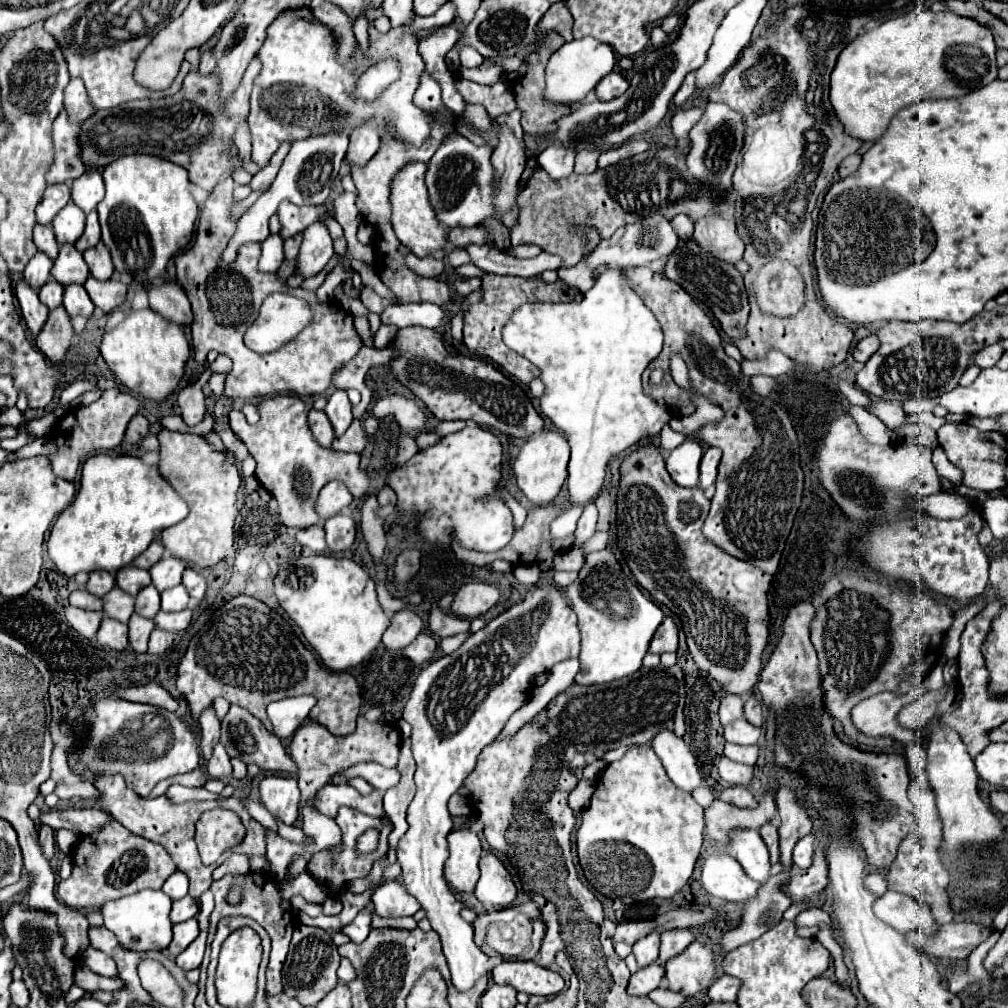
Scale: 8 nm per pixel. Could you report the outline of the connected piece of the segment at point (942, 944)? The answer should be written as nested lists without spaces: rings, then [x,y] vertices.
[[[951,922],[937,926],[931,934],[925,934],[923,930],[905,932],[905,938],[915,950],[923,954],[957,962],[965,960],[989,934],[989,928],[981,928],[971,922]]]

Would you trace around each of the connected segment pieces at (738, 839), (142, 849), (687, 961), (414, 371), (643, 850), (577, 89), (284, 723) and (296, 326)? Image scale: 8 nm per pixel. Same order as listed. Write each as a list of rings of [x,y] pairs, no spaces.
[[[733,828],[729,830],[729,840],[725,842],[723,852],[731,858],[737,858],[747,876],[757,882],[767,882],[769,878],[769,852],[757,830],[751,828]]]
[[[111,822],[101,832],[83,836],[71,854],[73,874],[57,884],[57,896],[63,904],[81,910],[99,910],[105,902],[135,894],[143,888],[161,888],[177,870],[163,846],[135,836],[125,826]]]
[[[695,940],[683,954],[671,958],[665,964],[667,988],[683,992],[687,998],[695,996],[717,976],[717,960],[711,948],[705,948],[705,940]]]
[[[421,326],[403,328],[397,332],[397,336],[389,344],[389,348],[399,352],[399,356],[389,362],[393,376],[405,388],[409,388],[419,400],[423,400],[423,404],[431,410],[431,414],[437,420],[473,420],[475,424],[479,424],[483,428],[491,428],[491,430],[495,428],[495,434],[507,434],[511,438],[529,438],[531,434],[543,430],[543,418],[533,408],[525,384],[505,376],[501,370],[497,370],[487,360],[473,358],[467,354],[457,356],[455,352],[451,356],[451,352],[445,350],[445,342],[443,342],[443,336],[439,332],[429,330],[429,328],[421,328]]]
[[[649,744],[633,746],[621,760],[611,762],[595,784],[591,804],[581,812],[581,826],[575,832],[579,864],[587,882],[607,898],[621,898],[625,904],[653,898],[673,898],[691,878],[699,848],[703,844],[703,808],[689,792],[677,788]]]
[[[593,36],[565,42],[557,52],[553,52],[545,68],[543,100],[549,104],[565,104],[565,106],[577,104],[579,100],[585,100],[585,96],[593,92],[599,80],[605,78],[613,68],[615,68],[615,54],[609,44],[595,40]]]
[[[295,696],[271,702],[267,706],[267,716],[273,724],[273,734],[281,740],[291,738],[297,732],[297,728],[307,720],[313,706],[313,696]]]
[[[271,294],[263,302],[259,318],[245,332],[245,344],[259,354],[273,352],[293,340],[311,318],[313,314],[305,300],[289,294]]]

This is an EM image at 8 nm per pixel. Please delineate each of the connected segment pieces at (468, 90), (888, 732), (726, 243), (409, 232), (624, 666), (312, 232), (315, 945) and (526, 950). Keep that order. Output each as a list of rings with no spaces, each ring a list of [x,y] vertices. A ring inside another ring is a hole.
[[[455,78],[455,88],[465,98],[465,102],[475,102],[475,104],[487,106],[489,108],[489,114],[493,118],[515,110],[513,92],[503,82],[485,86],[485,84],[477,84],[477,82],[465,80],[465,78]]]
[[[913,690],[905,696],[881,692],[877,696],[871,696],[859,702],[853,708],[851,716],[855,726],[869,736],[891,736],[903,744],[911,744],[911,742],[917,742],[921,734],[909,728],[903,728],[897,722],[899,710],[911,702],[913,702]]]
[[[707,214],[695,224],[695,242],[717,260],[729,264],[739,262],[745,250],[745,244],[737,234],[735,222],[721,214]]]
[[[409,162],[405,164],[391,182],[391,226],[395,236],[403,246],[407,246],[419,258],[431,256],[433,250],[441,248],[447,242],[445,228],[437,222],[433,208],[429,206],[429,194],[425,190],[425,170],[427,164],[423,162]]]
[[[609,548],[591,552],[587,556],[587,564],[579,572],[579,578],[565,588],[565,594],[579,618],[581,630],[581,668],[575,682],[607,684],[637,672],[665,614],[653,600],[643,596],[637,584],[623,574],[613,552]]]
[[[315,222],[303,232],[303,242],[295,260],[295,274],[299,274],[301,278],[311,278],[325,268],[331,256],[333,240],[329,236],[329,230],[325,224]]]
[[[299,924],[293,932],[291,948],[287,960],[283,964],[283,992],[295,998],[301,1006],[317,1006],[321,998],[325,998],[333,986],[337,986],[337,968],[339,968],[339,952],[331,940],[331,932]]]
[[[527,902],[491,914],[489,912],[477,914],[477,918],[473,920],[473,930],[475,930],[475,944],[487,956],[499,954],[503,960],[535,960],[545,936],[545,922],[541,918],[539,908],[533,902]]]

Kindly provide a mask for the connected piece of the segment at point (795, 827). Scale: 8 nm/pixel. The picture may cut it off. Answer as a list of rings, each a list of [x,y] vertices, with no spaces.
[[[781,788],[777,792],[777,810],[779,810],[779,864],[785,868],[791,868],[791,852],[797,840],[807,836],[811,832],[811,820],[805,814],[801,806],[797,806],[797,800],[789,788]]]

